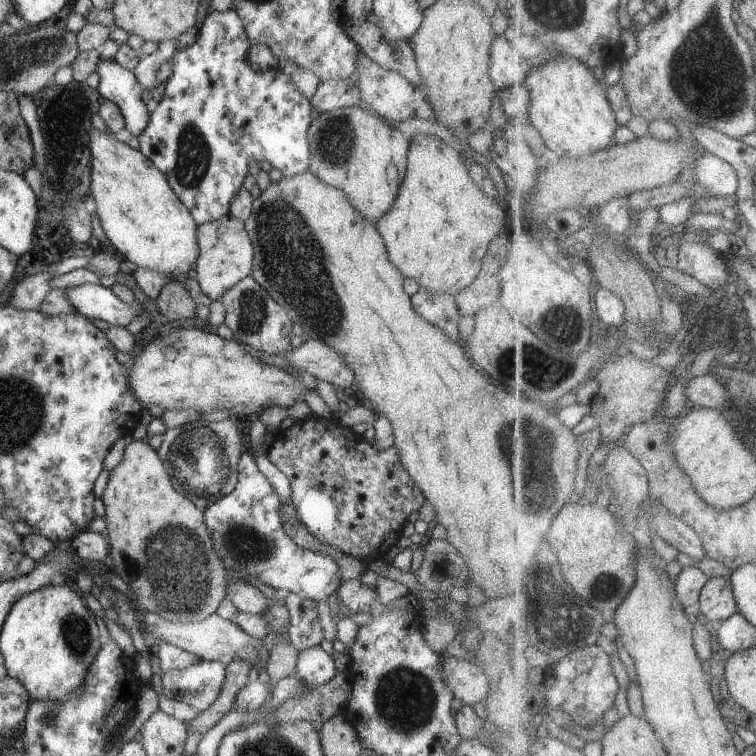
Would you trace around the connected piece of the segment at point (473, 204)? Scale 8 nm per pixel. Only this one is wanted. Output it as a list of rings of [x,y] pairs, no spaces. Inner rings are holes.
[[[421,133],[410,138],[406,175],[396,194],[396,204],[378,222],[376,230],[386,240],[390,262],[405,278],[414,278],[420,288],[436,290],[436,294],[450,293],[450,296],[455,296],[455,292],[472,284],[474,276],[482,271],[488,242],[500,234],[506,220],[512,218],[506,218],[496,200],[486,198],[472,182],[464,155],[447,145],[442,138]]]

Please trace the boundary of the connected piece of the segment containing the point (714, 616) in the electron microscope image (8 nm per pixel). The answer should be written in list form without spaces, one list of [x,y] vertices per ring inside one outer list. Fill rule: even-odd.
[[[713,577],[701,597],[702,616],[718,625],[741,613],[733,578]]]

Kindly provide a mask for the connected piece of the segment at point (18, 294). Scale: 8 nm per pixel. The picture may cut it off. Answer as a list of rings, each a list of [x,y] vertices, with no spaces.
[[[38,273],[24,278],[20,284],[14,286],[12,296],[8,298],[7,306],[14,306],[28,311],[38,311],[38,306],[44,302],[48,292],[50,292],[51,280],[54,279],[53,273]]]

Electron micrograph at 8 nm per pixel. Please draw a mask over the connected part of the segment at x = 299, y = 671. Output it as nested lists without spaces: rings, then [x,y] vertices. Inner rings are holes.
[[[321,646],[299,652],[294,676],[306,684],[325,684],[337,673],[332,656],[324,652]]]

